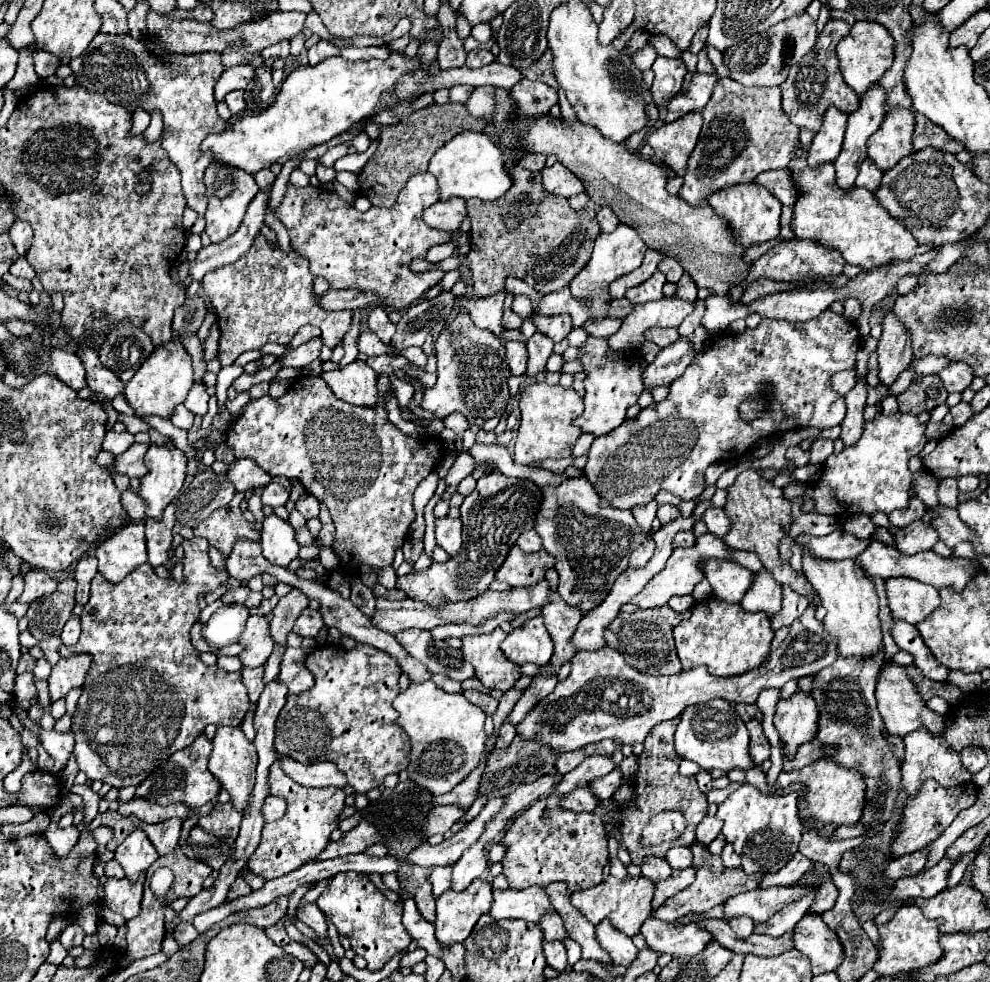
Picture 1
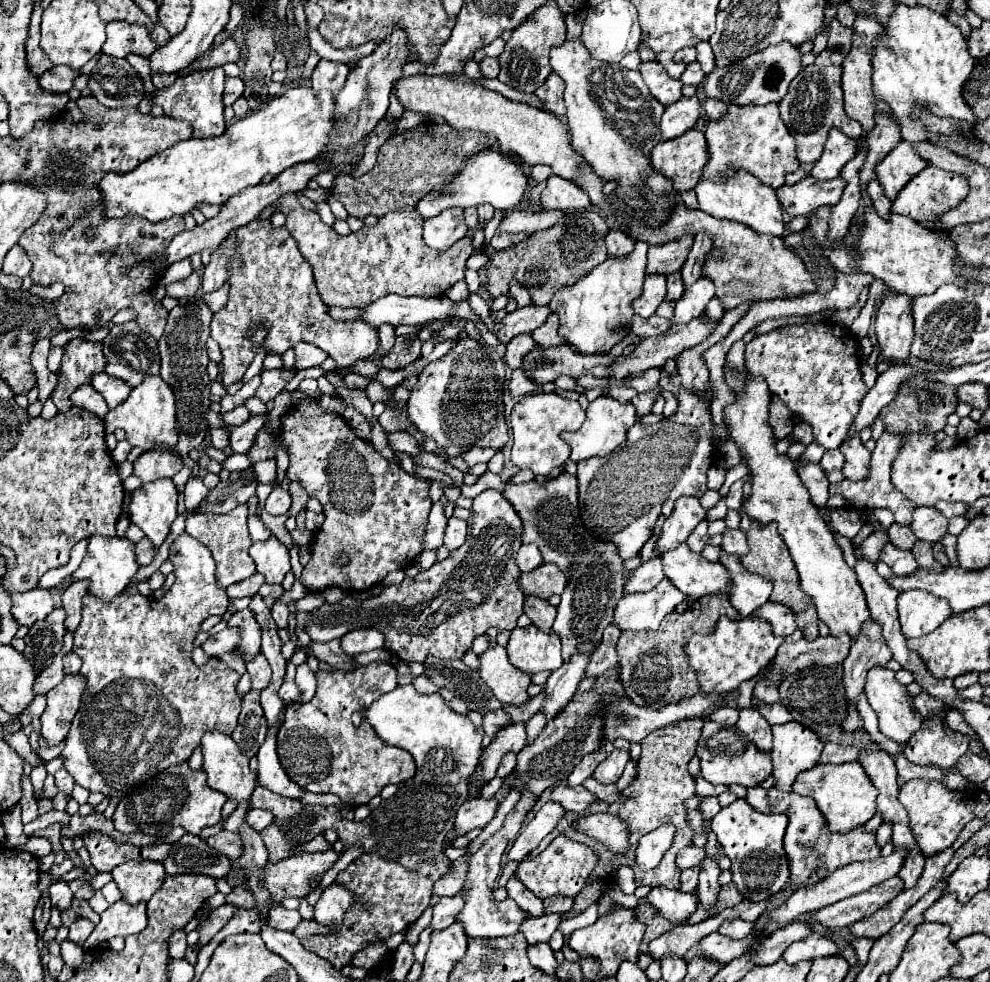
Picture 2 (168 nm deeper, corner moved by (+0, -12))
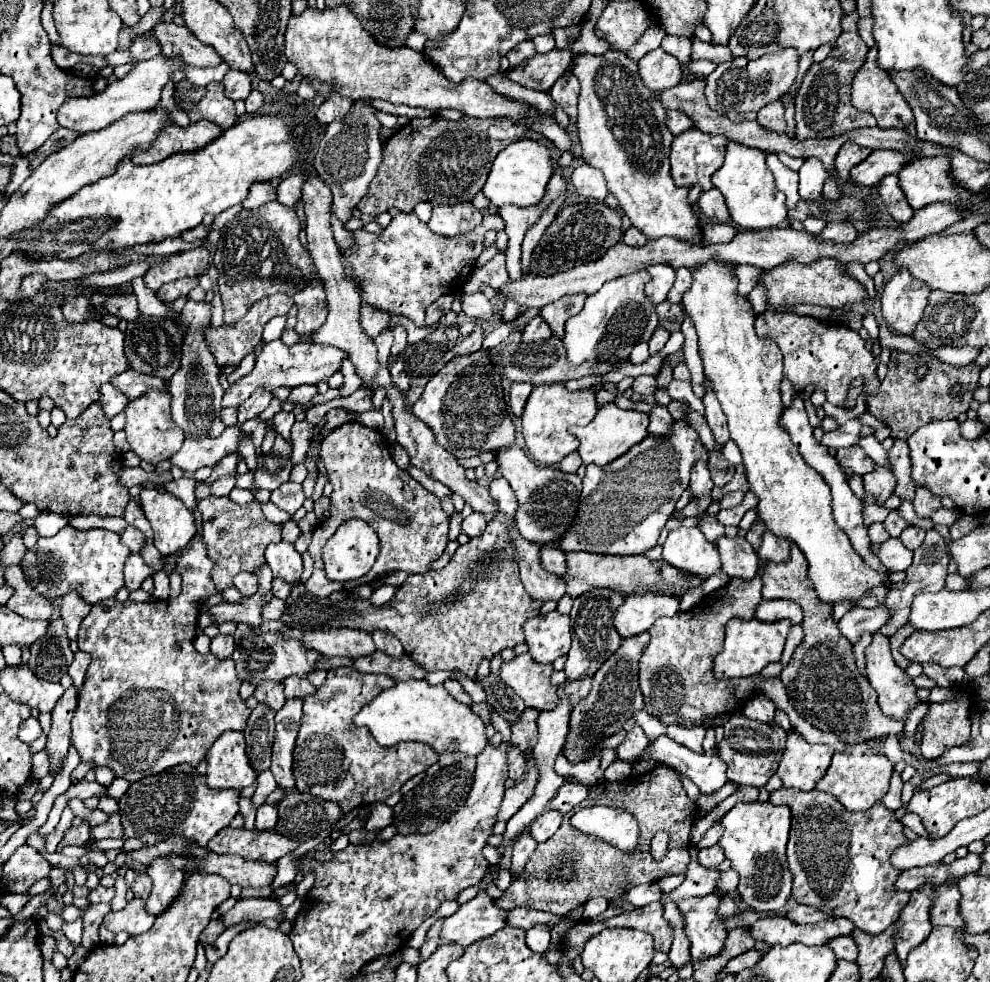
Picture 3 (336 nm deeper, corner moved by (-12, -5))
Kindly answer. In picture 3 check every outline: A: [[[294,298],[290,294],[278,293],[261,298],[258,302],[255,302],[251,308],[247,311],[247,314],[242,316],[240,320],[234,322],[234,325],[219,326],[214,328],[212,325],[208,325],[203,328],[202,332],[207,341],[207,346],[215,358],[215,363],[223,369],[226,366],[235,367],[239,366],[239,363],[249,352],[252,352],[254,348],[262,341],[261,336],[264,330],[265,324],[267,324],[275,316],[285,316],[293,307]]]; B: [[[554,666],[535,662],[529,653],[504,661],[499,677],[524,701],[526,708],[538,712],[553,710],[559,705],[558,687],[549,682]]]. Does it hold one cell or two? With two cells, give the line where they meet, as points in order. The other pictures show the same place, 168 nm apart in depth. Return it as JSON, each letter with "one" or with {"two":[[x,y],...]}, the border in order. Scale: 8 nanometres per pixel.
{"A":"one","B":"one"}

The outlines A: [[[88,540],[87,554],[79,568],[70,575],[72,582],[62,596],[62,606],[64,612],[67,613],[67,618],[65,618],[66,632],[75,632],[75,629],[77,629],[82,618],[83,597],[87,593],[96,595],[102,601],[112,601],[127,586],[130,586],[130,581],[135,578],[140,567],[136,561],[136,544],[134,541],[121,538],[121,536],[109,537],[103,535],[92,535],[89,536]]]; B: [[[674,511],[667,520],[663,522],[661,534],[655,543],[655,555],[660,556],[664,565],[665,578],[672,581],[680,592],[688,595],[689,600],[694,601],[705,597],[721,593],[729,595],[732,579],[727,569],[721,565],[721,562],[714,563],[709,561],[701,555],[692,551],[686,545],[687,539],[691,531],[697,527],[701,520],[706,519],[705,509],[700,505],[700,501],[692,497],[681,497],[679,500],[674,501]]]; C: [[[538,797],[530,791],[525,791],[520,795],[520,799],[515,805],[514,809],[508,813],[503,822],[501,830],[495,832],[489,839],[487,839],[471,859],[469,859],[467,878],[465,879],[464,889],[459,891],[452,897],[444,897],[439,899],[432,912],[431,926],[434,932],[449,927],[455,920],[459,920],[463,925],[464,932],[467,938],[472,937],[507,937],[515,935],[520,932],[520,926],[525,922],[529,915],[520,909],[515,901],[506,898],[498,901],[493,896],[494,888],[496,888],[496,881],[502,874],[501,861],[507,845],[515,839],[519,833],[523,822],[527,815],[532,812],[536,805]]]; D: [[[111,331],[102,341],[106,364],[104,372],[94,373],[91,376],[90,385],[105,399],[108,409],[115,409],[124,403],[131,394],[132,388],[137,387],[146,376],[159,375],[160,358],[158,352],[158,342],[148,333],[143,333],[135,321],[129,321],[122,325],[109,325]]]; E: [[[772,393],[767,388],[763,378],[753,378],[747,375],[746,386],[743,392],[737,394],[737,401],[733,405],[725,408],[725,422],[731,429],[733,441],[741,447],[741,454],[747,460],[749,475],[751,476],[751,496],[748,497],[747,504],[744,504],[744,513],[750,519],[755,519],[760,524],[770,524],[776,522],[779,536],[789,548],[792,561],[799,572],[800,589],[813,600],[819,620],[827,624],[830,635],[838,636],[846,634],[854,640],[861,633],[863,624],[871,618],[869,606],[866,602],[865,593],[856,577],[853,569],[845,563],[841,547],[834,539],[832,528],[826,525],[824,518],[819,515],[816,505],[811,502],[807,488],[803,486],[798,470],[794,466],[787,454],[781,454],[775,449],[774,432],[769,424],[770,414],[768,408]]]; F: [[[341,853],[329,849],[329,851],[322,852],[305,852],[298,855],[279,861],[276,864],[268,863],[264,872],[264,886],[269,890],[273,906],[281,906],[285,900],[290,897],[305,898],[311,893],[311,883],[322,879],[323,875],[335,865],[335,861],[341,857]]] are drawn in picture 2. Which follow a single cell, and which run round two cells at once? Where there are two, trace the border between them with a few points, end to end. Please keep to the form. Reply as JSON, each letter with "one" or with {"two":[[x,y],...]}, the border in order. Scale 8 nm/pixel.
{"A":{"two":[[72,580],[87,579],[89,581],[89,592]]},"B":{"two":[[685,543],[681,542],[674,548],[666,549],[660,555]]},"C":{"two":[[464,888],[463,905],[456,915],[456,919]]},"D":{"two":[[104,372],[121,378],[132,387]]},"E":"one","F":"one"}

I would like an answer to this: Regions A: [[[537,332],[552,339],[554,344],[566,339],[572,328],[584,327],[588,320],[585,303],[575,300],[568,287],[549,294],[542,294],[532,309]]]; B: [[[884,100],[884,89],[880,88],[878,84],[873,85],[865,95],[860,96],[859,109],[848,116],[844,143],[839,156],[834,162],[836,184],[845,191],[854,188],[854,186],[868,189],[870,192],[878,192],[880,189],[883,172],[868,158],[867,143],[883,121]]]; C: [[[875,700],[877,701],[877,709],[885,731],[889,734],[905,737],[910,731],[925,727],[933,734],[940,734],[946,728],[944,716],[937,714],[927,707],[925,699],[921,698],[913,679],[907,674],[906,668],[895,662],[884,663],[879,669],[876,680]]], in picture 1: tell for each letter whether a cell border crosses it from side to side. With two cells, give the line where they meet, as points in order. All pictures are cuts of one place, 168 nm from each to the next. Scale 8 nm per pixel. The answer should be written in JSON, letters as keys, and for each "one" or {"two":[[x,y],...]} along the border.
{"A":{"two":[[533,316],[535,314],[552,315],[565,313],[571,317],[572,327]]},"B":{"two":[[868,158],[859,166],[857,176],[854,179],[854,185]]},"C":"one"}

